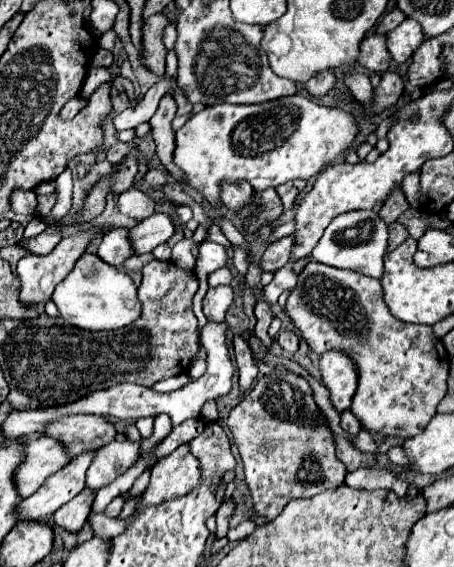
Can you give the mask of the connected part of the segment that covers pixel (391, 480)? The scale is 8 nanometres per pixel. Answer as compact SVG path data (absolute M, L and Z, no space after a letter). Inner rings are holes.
M365 468L365 470L355 470L349 472L345 478L345 484L351 488L359 490L375 490L375 488L385 488L393 490L397 496L405 496L407 492L407 480L401 480L393 476L391 472L385 470L375 470L375 468Z

